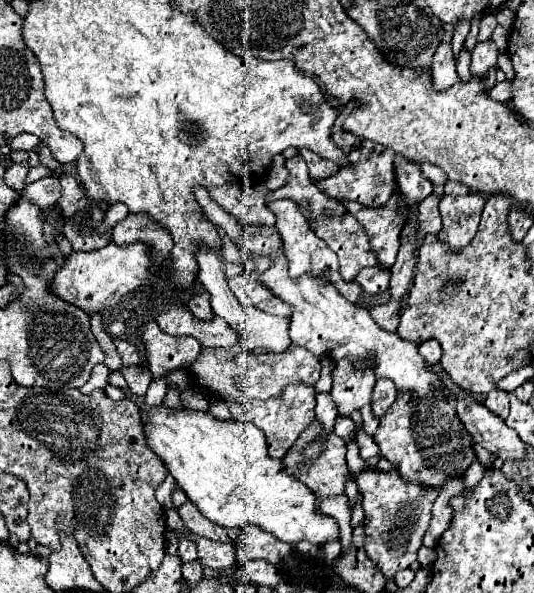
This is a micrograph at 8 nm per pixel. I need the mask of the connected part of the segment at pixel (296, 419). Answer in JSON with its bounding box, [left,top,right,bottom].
[227,385,315,457]

